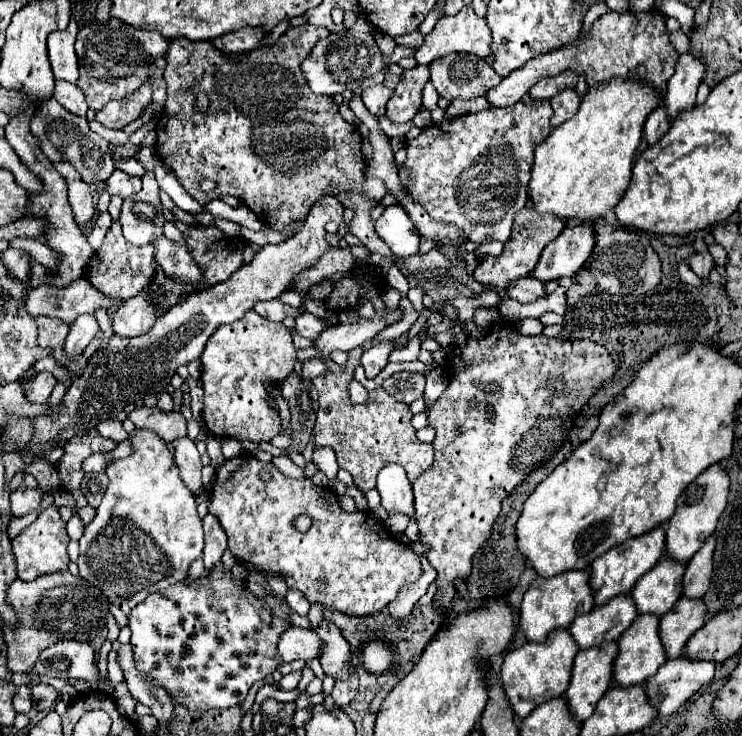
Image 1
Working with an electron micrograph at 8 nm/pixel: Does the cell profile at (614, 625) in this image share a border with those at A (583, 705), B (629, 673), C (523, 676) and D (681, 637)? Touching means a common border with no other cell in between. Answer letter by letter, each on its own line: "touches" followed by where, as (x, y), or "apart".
A: touches (597, 646)
B: touches (628, 627)
C: touches (573, 639)
D: apart

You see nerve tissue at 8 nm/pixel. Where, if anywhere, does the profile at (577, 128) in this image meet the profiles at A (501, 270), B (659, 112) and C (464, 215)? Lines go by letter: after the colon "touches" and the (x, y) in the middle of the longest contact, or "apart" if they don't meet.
A: touches (545, 214)
B: touches (648, 115)
C: touches (533, 162)

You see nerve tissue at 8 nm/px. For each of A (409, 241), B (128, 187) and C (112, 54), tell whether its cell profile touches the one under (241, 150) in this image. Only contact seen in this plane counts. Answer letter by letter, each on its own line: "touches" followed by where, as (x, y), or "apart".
A: touches (382, 239)
B: apart
C: touches (166, 48)

